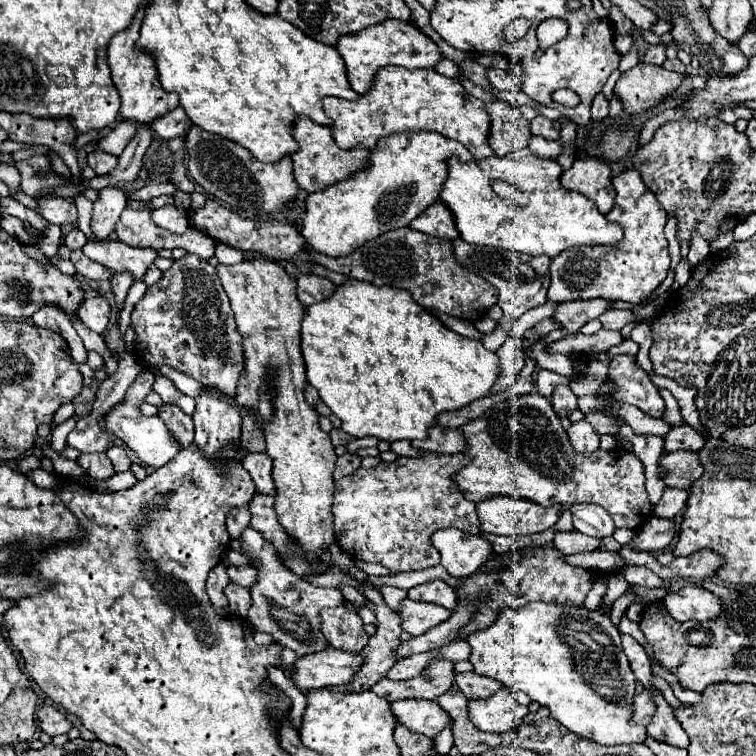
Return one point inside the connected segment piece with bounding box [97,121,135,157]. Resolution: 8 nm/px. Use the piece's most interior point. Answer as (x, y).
(113, 143)

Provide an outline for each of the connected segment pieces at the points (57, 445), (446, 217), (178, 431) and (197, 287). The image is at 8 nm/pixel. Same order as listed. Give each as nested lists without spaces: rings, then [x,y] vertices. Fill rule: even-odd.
[[[72,417],[53,429],[50,446],[61,453],[66,446],[68,434],[75,428],[76,420]]]
[[[441,201],[429,205],[419,217],[415,217],[409,227],[413,227],[415,231],[433,235],[433,237],[441,237],[441,239],[457,239],[457,227],[453,221],[453,215],[445,209],[445,205],[441,205]]]
[[[163,405],[159,409],[159,417],[163,419],[163,423],[167,425],[169,433],[179,441],[179,445],[183,449],[193,443],[193,421],[191,421],[189,415],[179,411],[179,407]]]
[[[191,253],[175,259],[173,267],[135,305],[131,325],[135,329],[135,357],[143,367],[167,365],[225,395],[237,395],[239,375],[245,365],[241,335],[217,269],[205,259]]]

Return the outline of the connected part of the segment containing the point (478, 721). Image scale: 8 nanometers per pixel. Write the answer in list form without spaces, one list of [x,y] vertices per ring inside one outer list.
[[[501,689],[501,693],[495,693],[485,701],[469,701],[469,719],[485,733],[505,735],[515,729],[527,713],[527,707],[519,705],[509,689]]]

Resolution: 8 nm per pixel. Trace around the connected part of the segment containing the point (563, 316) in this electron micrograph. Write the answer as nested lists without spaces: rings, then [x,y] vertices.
[[[589,299],[589,301],[573,301],[573,303],[561,303],[553,315],[569,333],[577,333],[581,325],[587,321],[598,318],[601,313],[609,311],[615,301],[609,299]]]

